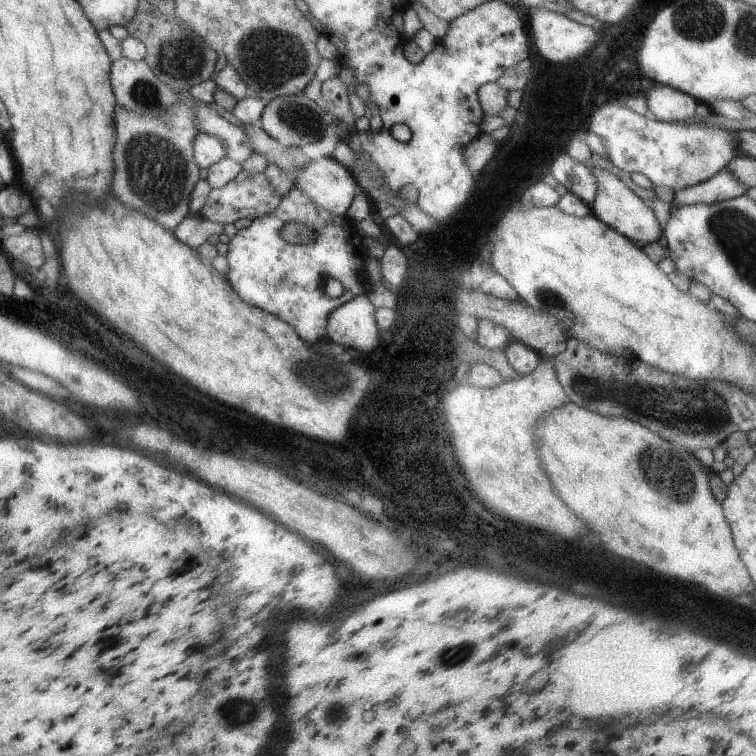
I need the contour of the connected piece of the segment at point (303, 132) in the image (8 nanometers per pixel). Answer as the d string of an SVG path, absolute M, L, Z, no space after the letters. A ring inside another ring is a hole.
M306 92L273 100L267 106L264 116L265 129L281 143L296 148L324 140L333 123L333 116L328 108L322 108L312 98L308 98Z

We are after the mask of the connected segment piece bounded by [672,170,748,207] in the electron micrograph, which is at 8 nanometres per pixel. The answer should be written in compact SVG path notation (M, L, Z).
M722 170L708 180L678 189L672 206L681 207L700 203L711 205L742 196L747 190L748 188L744 187L737 177L730 174L730 171Z

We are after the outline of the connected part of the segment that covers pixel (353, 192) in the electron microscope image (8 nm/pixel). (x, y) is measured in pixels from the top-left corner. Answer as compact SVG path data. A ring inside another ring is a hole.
M335 157L314 159L295 182L321 207L347 216L364 188L354 170Z

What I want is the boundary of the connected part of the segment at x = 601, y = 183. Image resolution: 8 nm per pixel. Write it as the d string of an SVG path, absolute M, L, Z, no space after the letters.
M588 160L586 166L597 180L596 196L590 204L593 208L593 214L640 247L644 247L650 242L658 242L662 236L662 231L660 220L654 214L654 210L647 206L647 203L640 196L636 195L617 175L609 172L608 169L596 168L596 166L591 165L591 160Z

